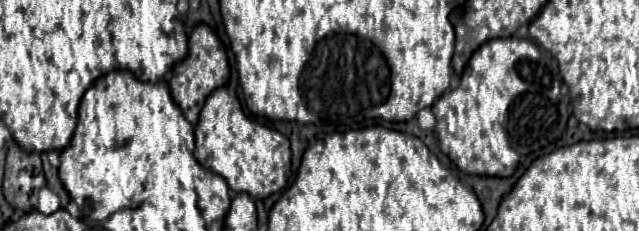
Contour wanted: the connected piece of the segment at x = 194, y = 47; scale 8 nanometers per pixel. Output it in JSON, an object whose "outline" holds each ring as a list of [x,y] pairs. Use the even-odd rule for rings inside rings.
{"outline":[[[198,24],[192,30],[190,38],[188,38],[188,54],[186,54],[186,58],[172,68],[172,74],[170,74],[170,80],[168,80],[172,98],[180,106],[180,110],[184,112],[184,116],[190,120],[190,124],[198,122],[200,110],[202,110],[208,94],[212,90],[224,86],[228,82],[228,76],[230,76],[228,58],[226,58],[226,52],[224,52],[222,44],[218,42],[218,38],[210,30],[210,26]]]}

